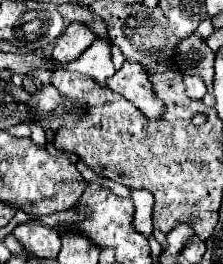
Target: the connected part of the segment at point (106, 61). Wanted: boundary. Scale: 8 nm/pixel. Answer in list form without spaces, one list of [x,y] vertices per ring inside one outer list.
[[[97,38],[91,44],[91,48],[87,48],[87,52],[83,52],[83,56],[79,56],[79,60],[73,60],[71,64],[59,64],[59,66],[65,70],[73,70],[73,72],[93,78],[101,88],[107,88],[105,86],[107,78],[115,74],[109,42],[101,40],[101,38]]]

